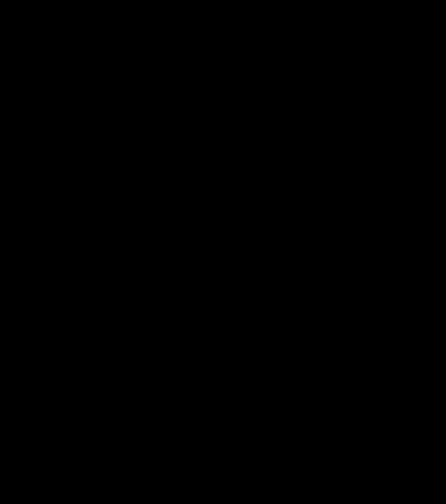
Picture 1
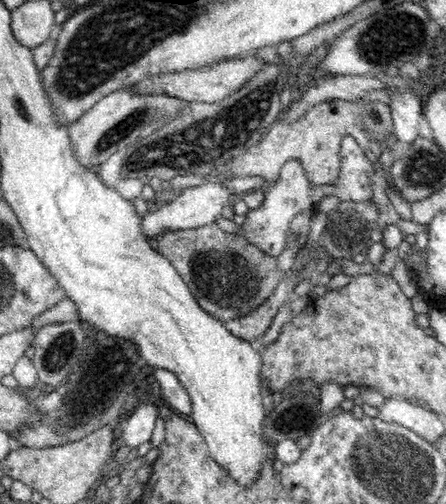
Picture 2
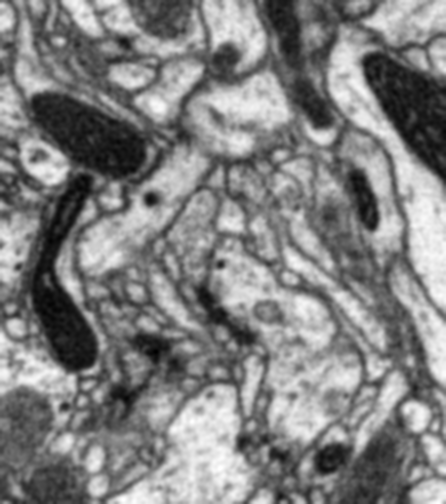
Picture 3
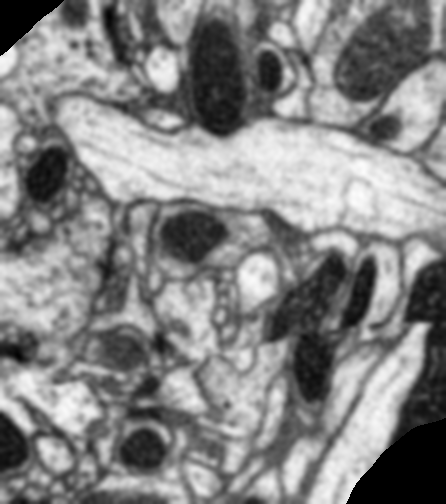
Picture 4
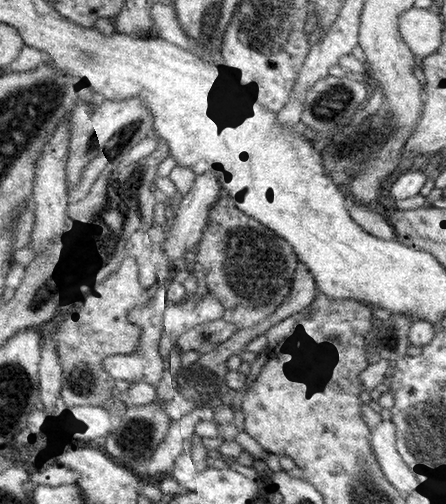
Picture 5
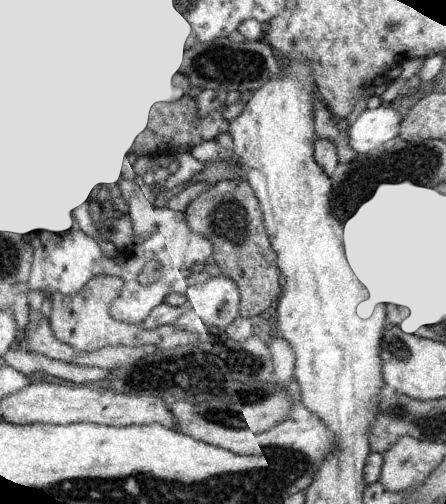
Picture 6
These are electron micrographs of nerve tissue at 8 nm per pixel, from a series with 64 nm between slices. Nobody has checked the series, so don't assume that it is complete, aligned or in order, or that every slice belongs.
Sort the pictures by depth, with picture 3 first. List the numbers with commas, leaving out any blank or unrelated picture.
3, 6, 4, 2, 5

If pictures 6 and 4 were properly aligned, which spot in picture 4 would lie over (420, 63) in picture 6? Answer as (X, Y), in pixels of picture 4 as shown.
(121, 0)

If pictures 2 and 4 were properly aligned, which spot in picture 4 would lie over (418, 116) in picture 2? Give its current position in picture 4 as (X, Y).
(179, 480)

